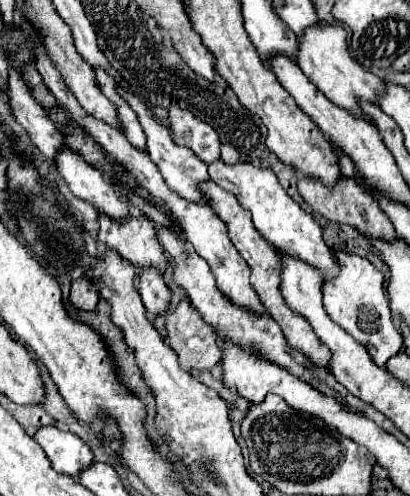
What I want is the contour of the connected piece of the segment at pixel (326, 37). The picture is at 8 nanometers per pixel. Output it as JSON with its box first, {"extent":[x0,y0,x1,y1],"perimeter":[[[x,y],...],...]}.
{"extent":[297,22,379,118],"perimeter":[[[317,22],[315,26],[307,26],[307,30],[303,32],[303,36],[297,40],[297,64],[299,68],[307,74],[307,78],[311,78],[311,82],[327,96],[331,98],[331,102],[335,102],[337,106],[349,110],[351,114],[357,114],[359,118],[363,118],[363,114],[359,114],[359,106],[355,106],[355,98],[367,98],[367,102],[375,102],[375,90],[379,90],[379,80],[375,74],[363,70],[363,66],[359,66],[351,54],[347,52],[347,32],[341,24],[323,24]]]}

